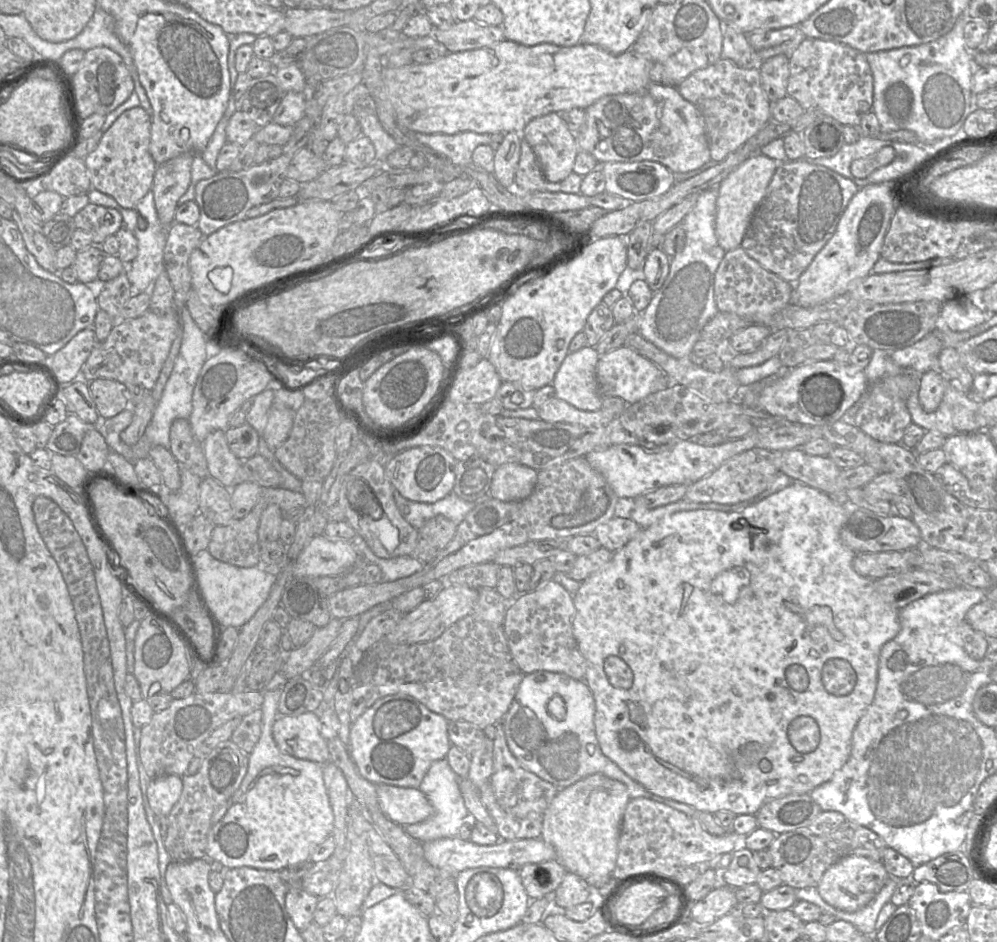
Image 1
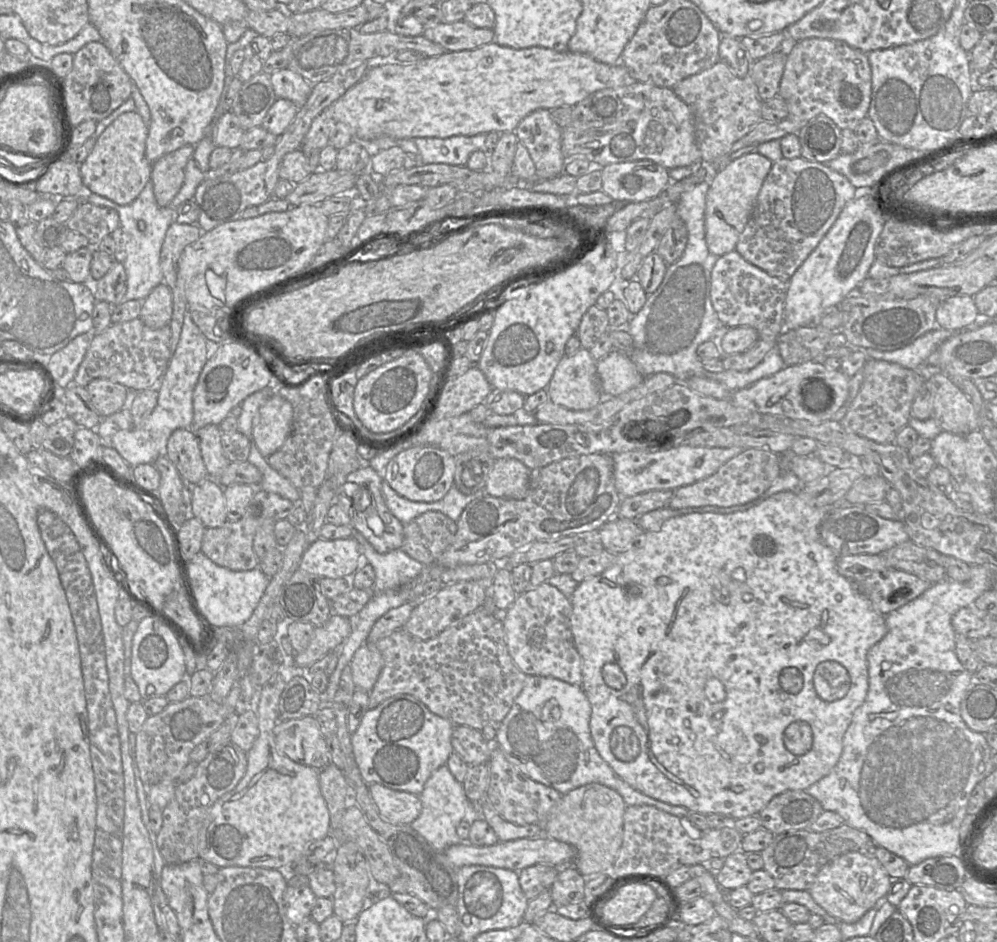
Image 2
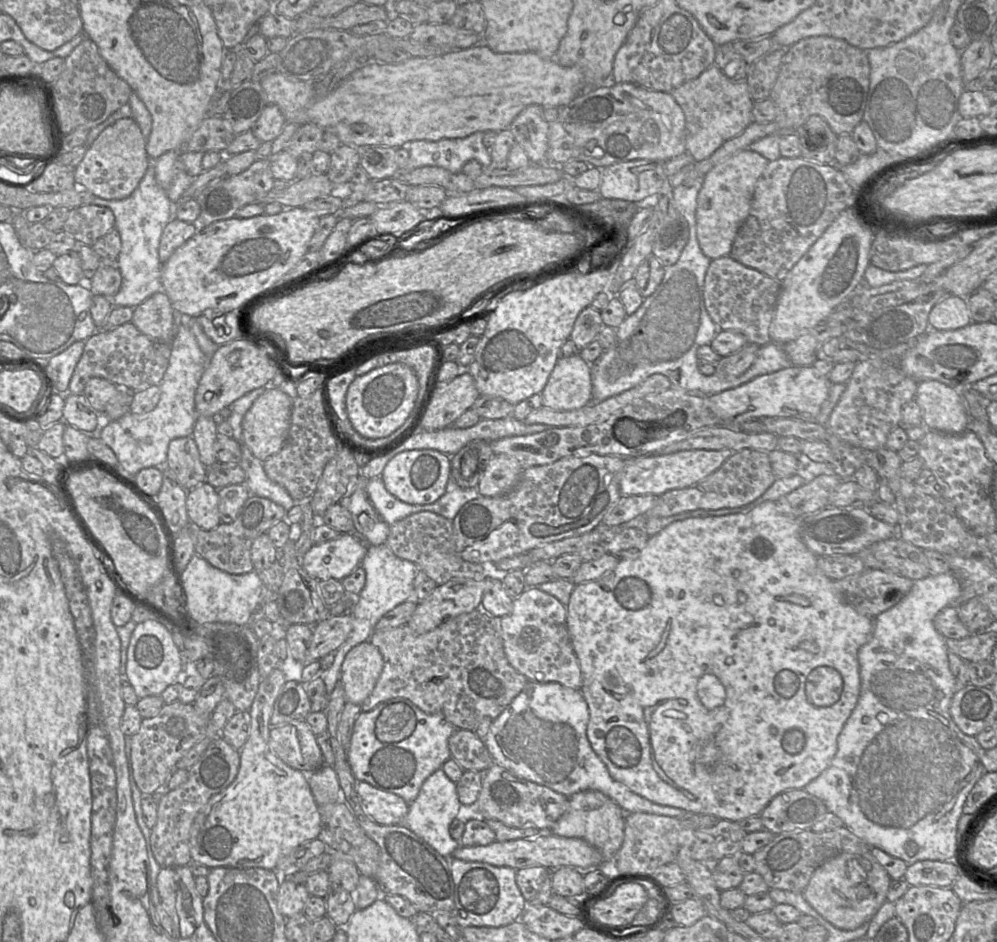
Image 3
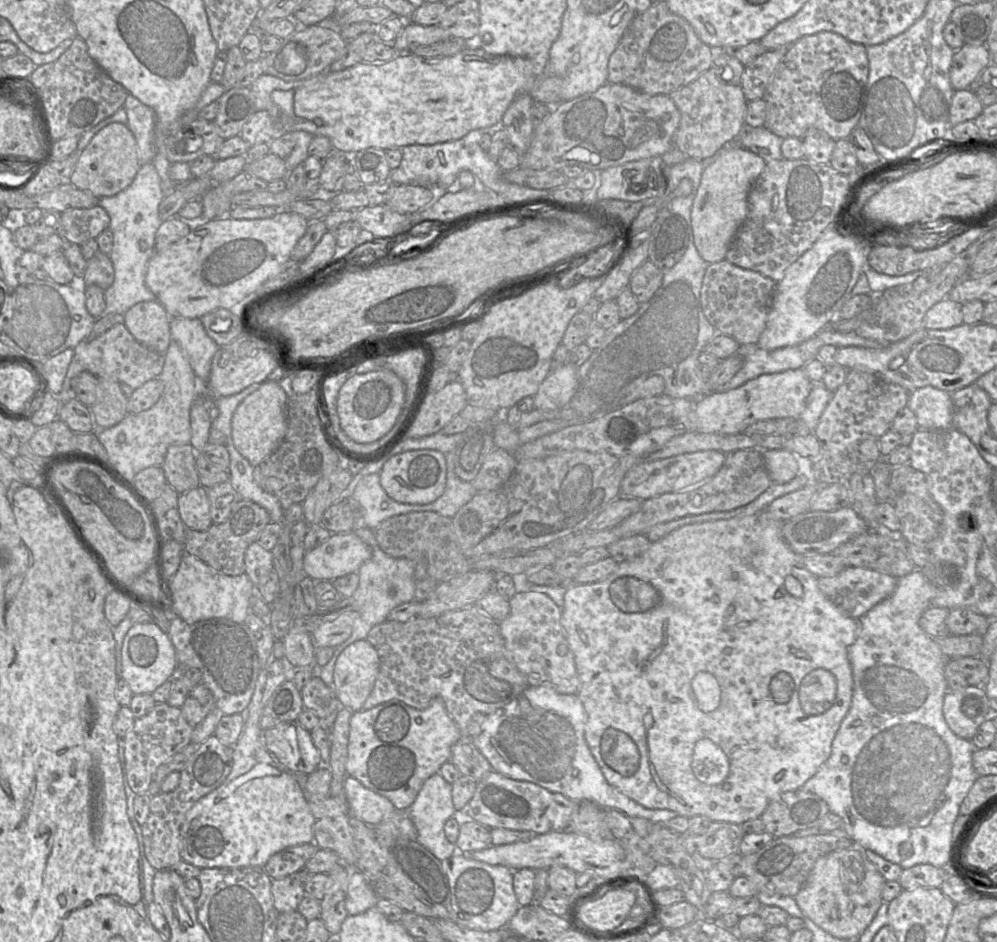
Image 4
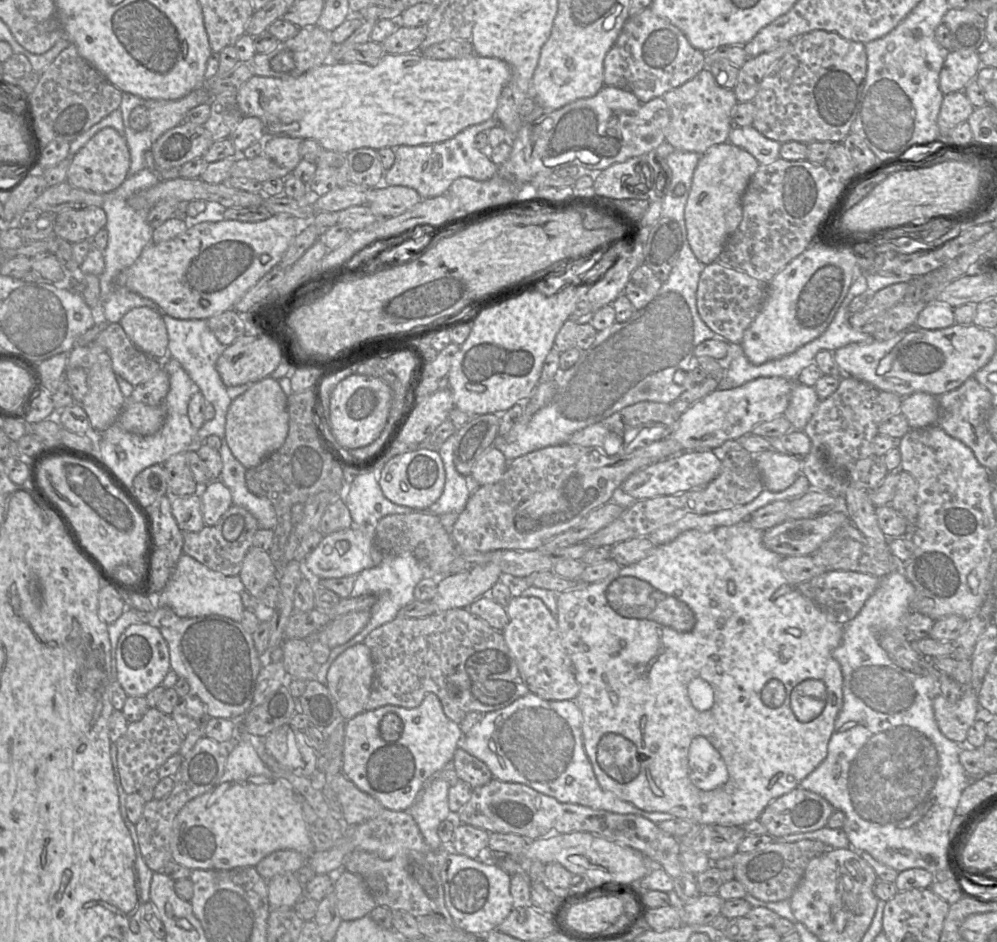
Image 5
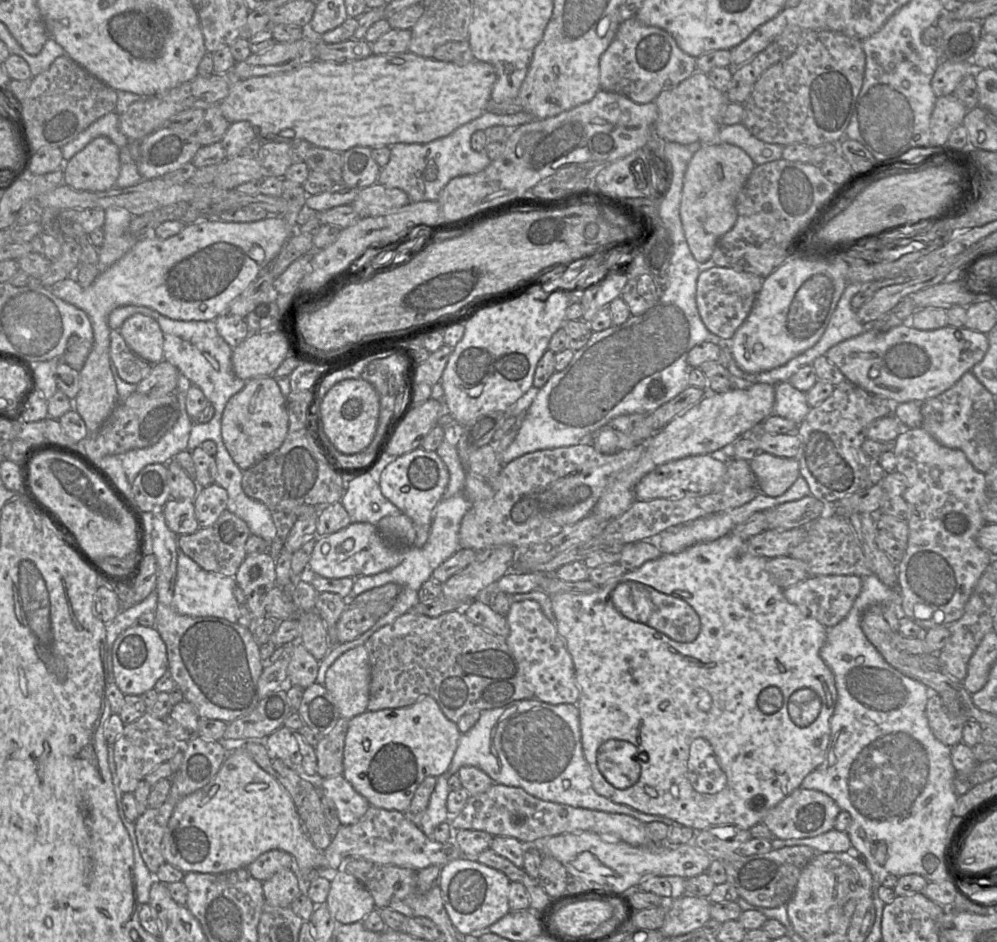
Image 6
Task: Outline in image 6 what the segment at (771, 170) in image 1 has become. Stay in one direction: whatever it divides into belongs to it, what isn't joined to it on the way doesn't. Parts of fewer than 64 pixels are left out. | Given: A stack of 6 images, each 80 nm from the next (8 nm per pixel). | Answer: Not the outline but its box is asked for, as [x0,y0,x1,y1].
[680,143,755,263]

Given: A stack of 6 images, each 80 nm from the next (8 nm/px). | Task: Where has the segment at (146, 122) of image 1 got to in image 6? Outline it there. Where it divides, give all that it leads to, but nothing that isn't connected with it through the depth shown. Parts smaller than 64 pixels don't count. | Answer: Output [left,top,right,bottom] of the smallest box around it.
[63,136,120,191]

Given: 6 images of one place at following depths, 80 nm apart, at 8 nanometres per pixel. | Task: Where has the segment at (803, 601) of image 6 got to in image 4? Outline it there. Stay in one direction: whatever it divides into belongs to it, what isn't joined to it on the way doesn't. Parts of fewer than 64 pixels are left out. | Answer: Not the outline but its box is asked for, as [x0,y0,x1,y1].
[818,567,898,619]

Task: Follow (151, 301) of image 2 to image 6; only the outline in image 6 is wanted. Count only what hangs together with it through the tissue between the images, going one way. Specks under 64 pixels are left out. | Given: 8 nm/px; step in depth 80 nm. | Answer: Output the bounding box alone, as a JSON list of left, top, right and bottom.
[119,313,164,364]

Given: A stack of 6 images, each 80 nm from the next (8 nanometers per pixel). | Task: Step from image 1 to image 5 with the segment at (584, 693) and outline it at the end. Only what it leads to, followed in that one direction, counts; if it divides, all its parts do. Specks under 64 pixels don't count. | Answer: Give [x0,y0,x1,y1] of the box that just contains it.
[460,692,675,824]

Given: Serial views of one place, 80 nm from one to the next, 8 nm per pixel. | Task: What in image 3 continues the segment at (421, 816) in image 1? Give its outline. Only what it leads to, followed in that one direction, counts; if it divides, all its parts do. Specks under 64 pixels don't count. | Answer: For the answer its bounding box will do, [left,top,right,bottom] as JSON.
[356,781,409,825]

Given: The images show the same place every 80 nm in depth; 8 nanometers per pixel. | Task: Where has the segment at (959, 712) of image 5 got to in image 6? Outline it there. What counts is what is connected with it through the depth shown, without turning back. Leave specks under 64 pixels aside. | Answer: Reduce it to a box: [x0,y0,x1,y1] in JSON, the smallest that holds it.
[925,692,968,747]

